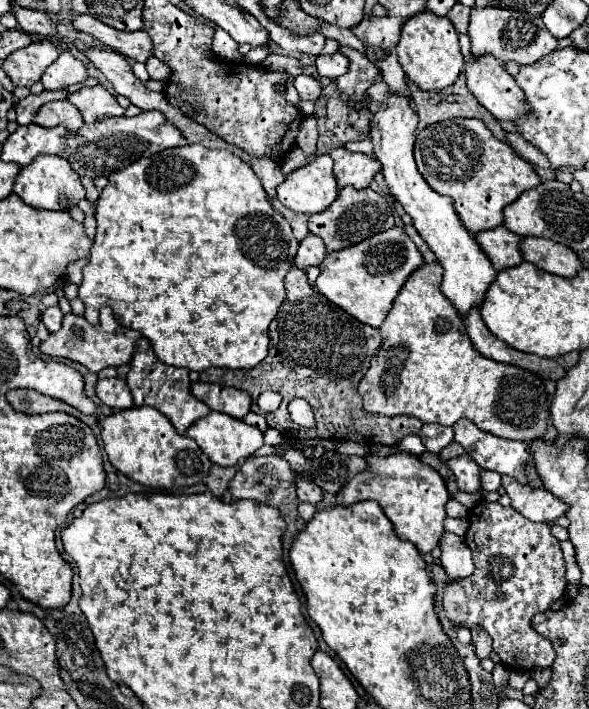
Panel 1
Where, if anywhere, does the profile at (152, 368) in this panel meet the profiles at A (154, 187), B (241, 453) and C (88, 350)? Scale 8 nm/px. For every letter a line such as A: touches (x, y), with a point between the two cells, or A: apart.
A: touches (160, 359)
B: touches (196, 421)
C: touches (136, 349)

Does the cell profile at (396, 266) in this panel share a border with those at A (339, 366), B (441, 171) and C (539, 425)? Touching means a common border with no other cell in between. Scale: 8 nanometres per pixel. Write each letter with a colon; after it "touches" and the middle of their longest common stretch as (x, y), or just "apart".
A: touches (343, 310)
B: apart
C: touches (398, 293)

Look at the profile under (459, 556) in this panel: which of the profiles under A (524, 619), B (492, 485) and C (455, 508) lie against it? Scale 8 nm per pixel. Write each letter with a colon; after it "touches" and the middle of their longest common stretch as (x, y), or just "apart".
A: touches (472, 562)
B: apart
C: apart

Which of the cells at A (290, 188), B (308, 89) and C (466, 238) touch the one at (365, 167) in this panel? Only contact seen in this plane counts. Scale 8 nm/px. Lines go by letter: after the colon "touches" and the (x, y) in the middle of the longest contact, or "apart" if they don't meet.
A: touches (332, 170)
B: apart
C: touches (378, 162)

